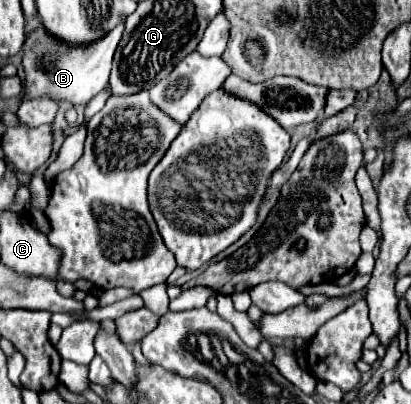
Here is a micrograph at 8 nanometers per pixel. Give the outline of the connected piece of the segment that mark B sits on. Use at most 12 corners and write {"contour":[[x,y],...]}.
{"contour":[[125,18],[89,46],[39,24],[23,44],[21,102],[87,106],[109,80]]}

